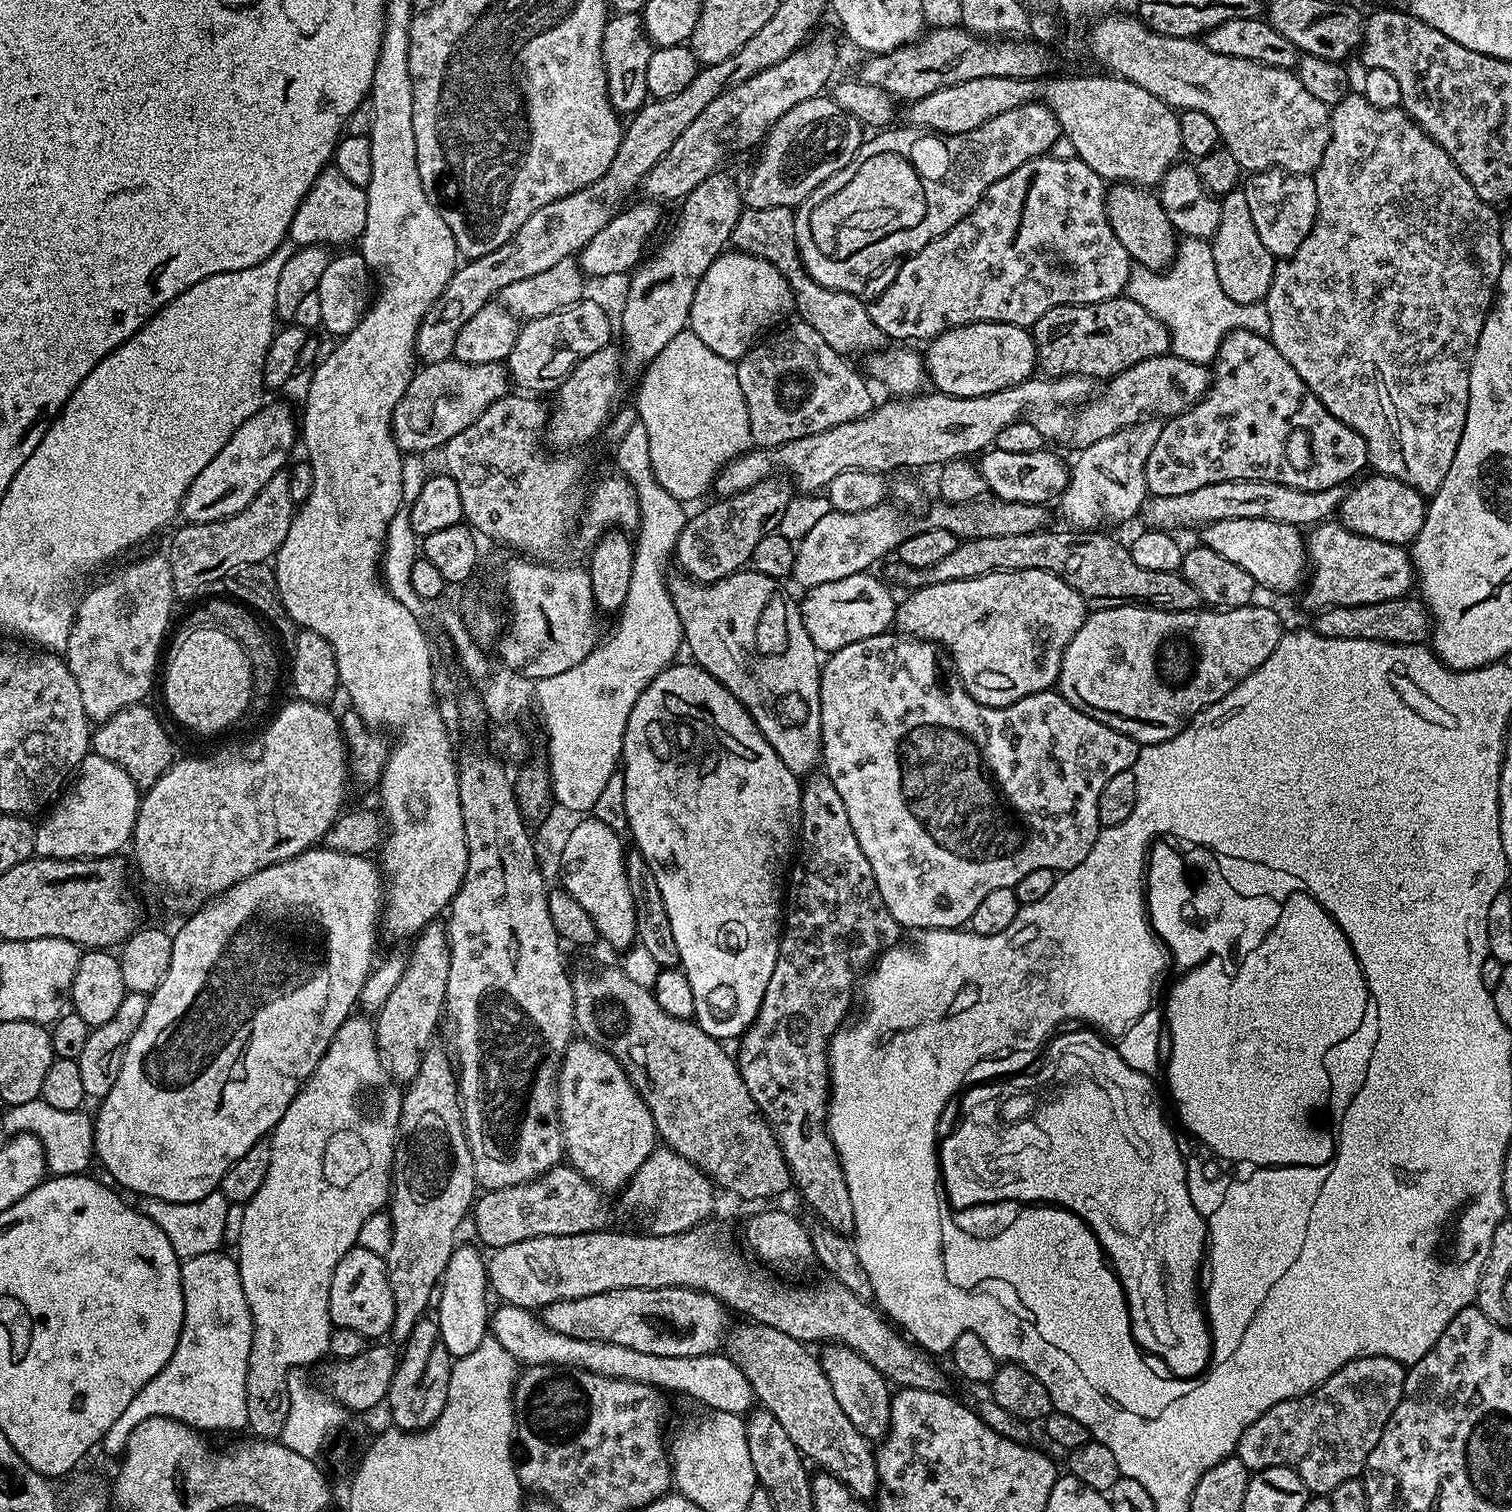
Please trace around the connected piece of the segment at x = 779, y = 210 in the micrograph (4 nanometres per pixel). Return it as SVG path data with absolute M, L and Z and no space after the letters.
M770 206L769 208L745 207L741 211L738 222L732 231L731 243L741 252L748 252L752 256L762 258L770 262L786 278L786 282L792 291L792 297L796 299L795 315L803 323L814 326L818 334L841 356L851 357L851 352L868 352L875 354L885 347L886 338L868 313L868 304L860 301L859 295L842 290L830 290L814 278L800 262L798 246L794 238L795 211L782 206Z

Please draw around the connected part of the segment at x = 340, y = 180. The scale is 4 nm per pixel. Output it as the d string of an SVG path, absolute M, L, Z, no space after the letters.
M329 166L316 175L314 186L302 198L298 210L288 227L287 239L297 246L318 244L348 244L359 241L366 230L366 206L368 193L365 189L354 186L354 182L339 172L335 166Z

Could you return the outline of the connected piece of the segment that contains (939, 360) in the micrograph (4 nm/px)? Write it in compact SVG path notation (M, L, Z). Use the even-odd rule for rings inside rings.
M963 324L960 328L951 328L933 338L927 348L928 353L925 351L922 356L927 379L935 391L945 392L947 396L974 398L982 394L994 394L994 390L1006 390L1029 379L1038 368L1031 331L1013 324Z

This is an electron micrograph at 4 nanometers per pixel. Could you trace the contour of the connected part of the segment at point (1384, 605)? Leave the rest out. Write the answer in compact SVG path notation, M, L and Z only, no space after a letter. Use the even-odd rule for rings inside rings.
M1409 594L1397 600L1374 602L1366 606L1334 606L1315 613L1314 631L1326 638L1366 638L1391 644L1422 644L1429 639L1434 621L1424 601Z

